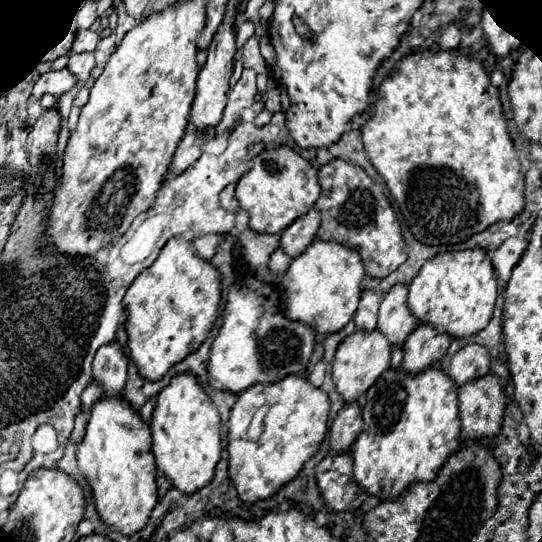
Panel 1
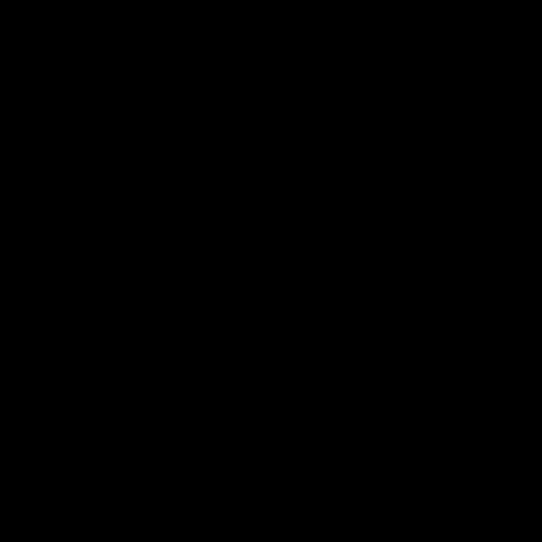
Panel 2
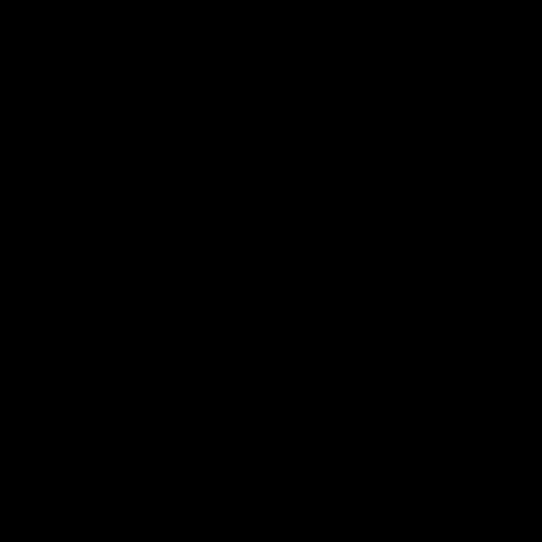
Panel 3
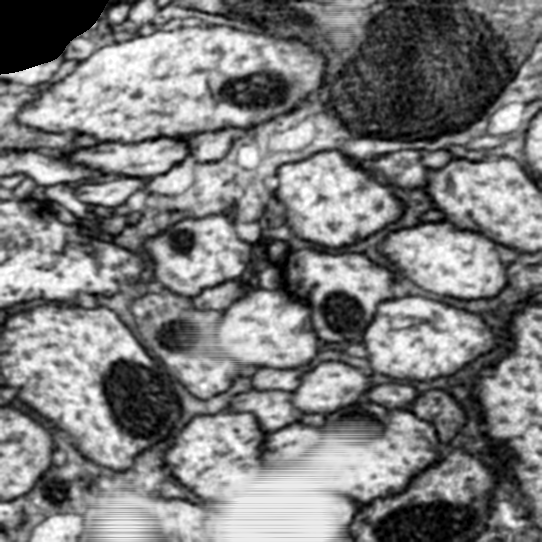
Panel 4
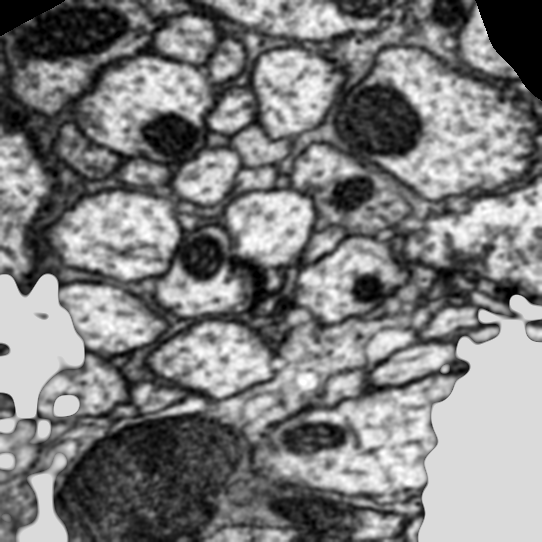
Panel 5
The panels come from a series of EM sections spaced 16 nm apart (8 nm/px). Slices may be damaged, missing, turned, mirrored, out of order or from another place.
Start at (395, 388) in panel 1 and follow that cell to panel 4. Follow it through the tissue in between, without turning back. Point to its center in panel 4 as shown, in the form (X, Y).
(371, 453)

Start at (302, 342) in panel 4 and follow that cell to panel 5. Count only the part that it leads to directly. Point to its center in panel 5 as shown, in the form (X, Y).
(271, 228)

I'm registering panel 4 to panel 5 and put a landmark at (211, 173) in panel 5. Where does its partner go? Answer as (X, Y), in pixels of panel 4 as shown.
(324, 390)

